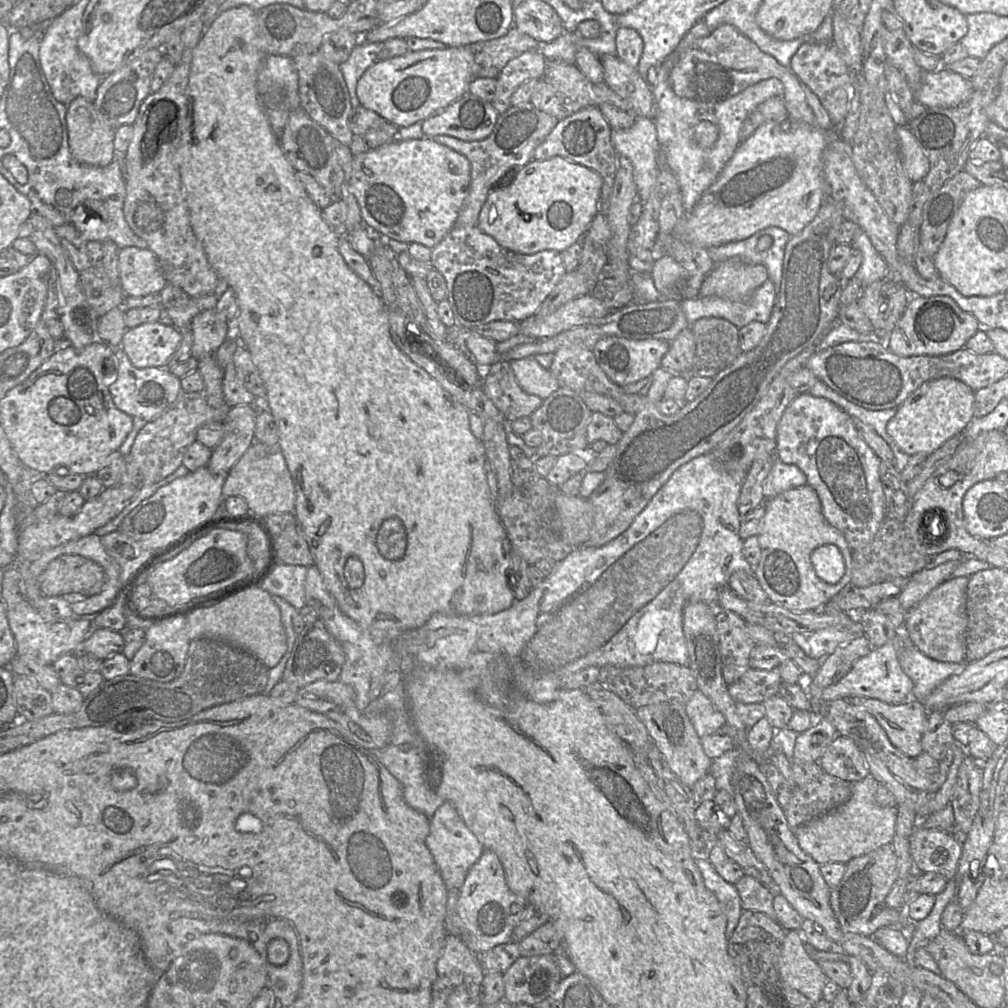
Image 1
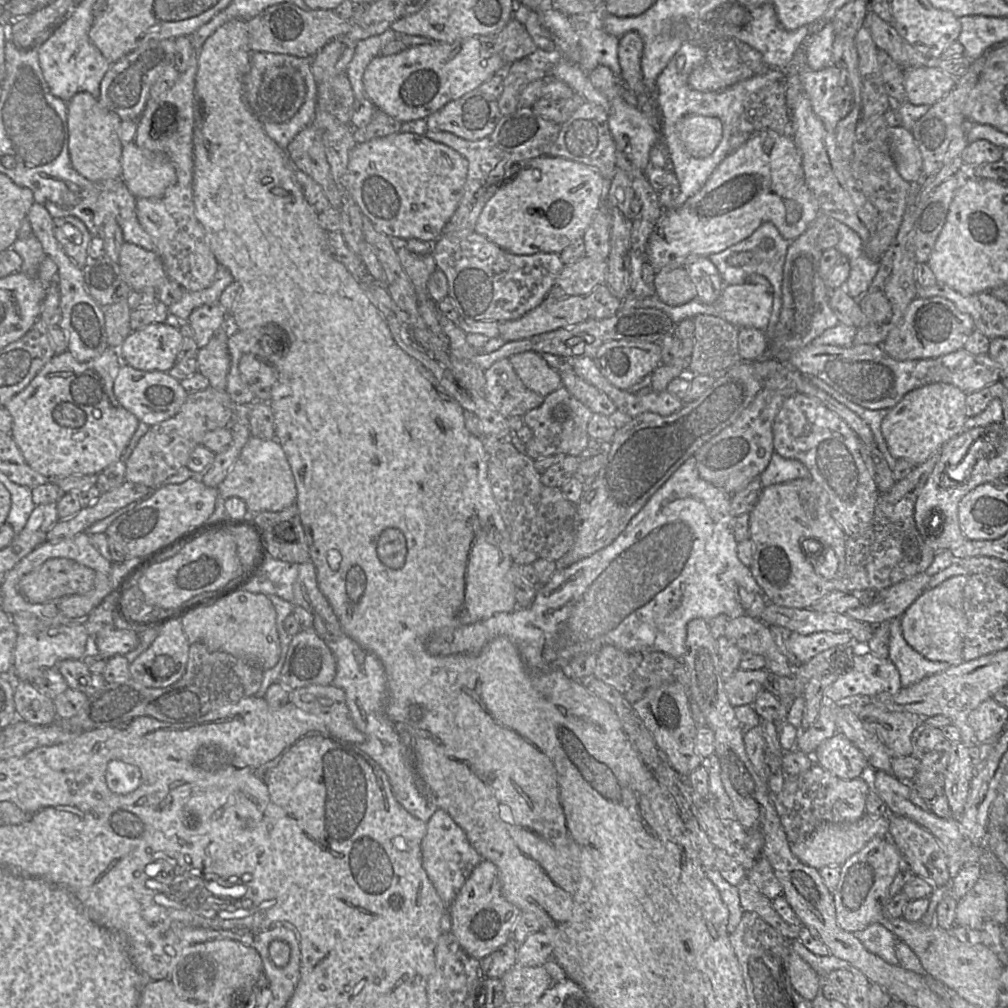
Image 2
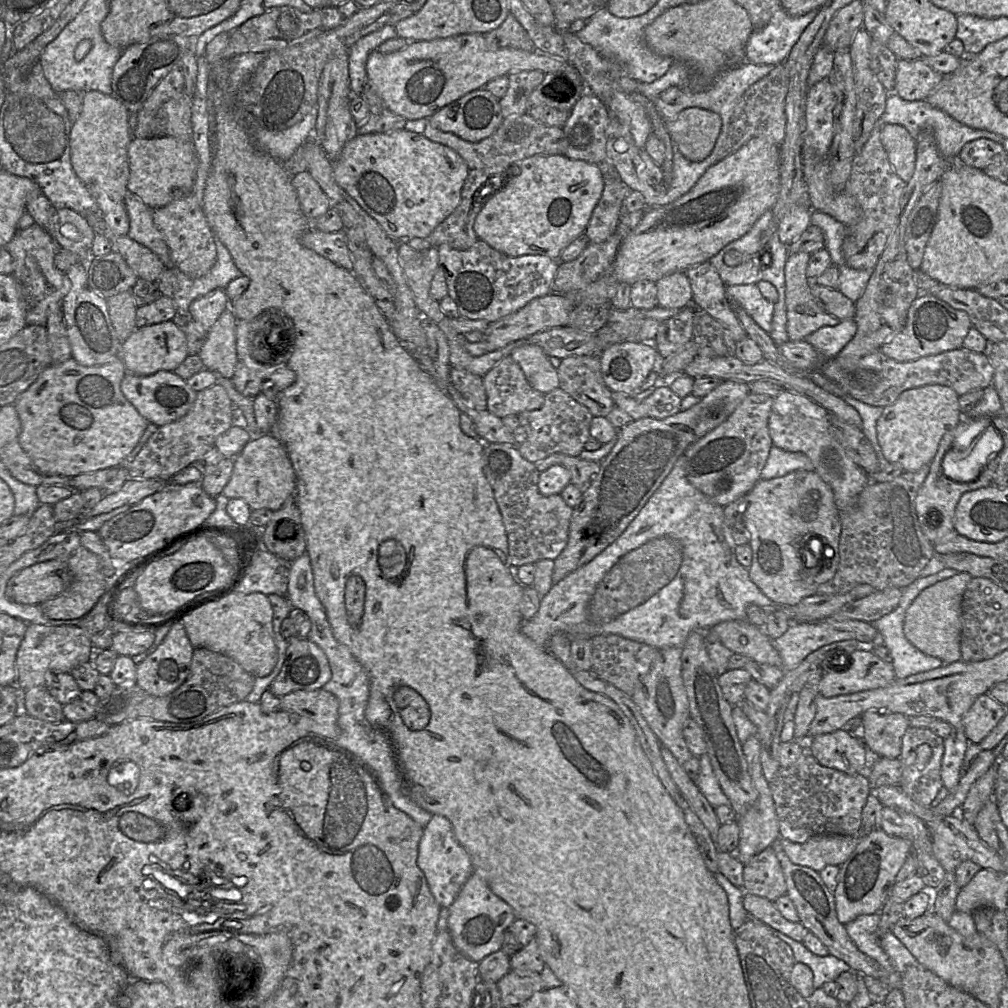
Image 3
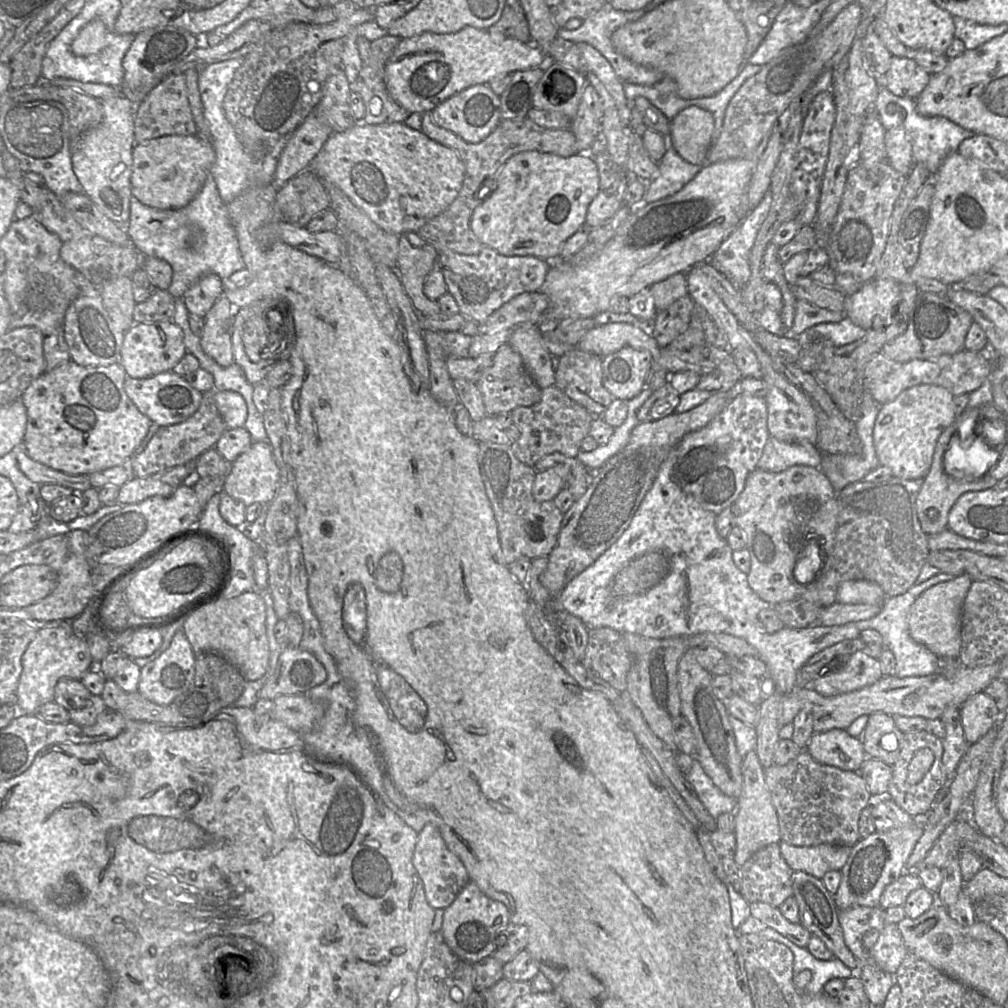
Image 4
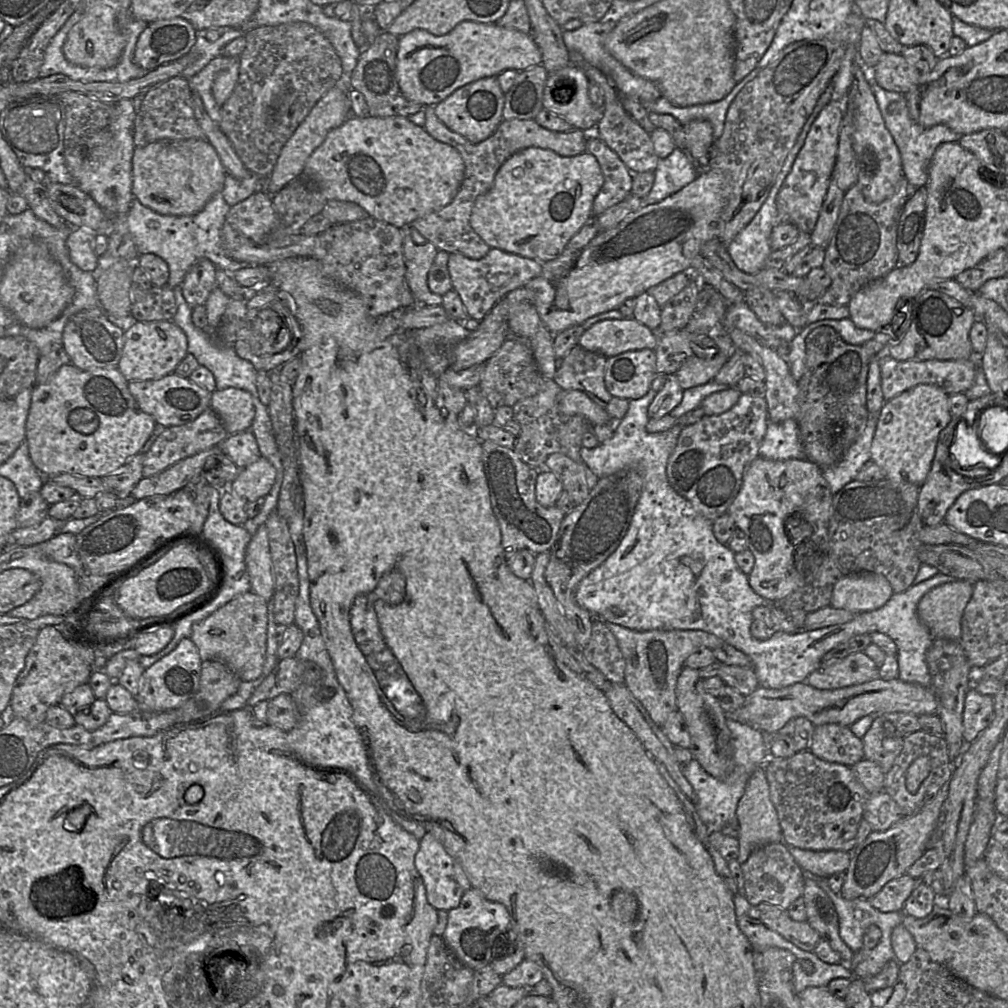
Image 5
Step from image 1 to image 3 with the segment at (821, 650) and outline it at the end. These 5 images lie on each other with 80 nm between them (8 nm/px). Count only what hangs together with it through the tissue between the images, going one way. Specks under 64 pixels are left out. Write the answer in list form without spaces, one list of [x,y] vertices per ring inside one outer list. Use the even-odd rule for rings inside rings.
[[[791,622],[788,630],[773,644],[782,659],[782,669],[790,671],[808,655],[834,642],[854,639],[854,634],[841,631],[826,622]]]

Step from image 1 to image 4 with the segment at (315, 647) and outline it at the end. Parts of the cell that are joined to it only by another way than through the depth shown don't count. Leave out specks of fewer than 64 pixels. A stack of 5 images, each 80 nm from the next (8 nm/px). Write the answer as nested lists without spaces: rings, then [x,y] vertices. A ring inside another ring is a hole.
[[[299,647],[283,649],[274,674],[258,691],[258,698],[273,700],[281,695],[299,695],[323,683],[327,673],[316,657]]]

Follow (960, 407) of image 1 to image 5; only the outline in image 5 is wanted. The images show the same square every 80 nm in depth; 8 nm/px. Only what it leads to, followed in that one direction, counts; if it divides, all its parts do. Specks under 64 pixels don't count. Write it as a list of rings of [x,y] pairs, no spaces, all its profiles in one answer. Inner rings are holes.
[[[933,384],[917,385],[886,401],[878,414],[871,460],[886,472],[886,479],[921,486],[936,452],[940,432],[950,423],[949,395]]]

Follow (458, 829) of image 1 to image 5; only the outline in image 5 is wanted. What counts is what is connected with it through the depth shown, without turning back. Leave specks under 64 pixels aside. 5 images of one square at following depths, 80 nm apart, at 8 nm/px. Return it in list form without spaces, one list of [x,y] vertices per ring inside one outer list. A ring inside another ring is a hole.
[[[426,832],[419,841],[414,864],[423,880],[428,903],[436,910],[449,911],[456,908],[463,894],[472,887],[462,866],[446,852],[443,845],[431,833]]]

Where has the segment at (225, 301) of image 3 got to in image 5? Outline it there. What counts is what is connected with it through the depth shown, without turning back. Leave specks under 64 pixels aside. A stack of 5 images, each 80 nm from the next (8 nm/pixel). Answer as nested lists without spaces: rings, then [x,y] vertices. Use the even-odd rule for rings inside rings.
[[[200,258],[190,266],[181,289],[185,300],[192,308],[205,305],[211,291],[218,287],[216,269],[207,258]]]

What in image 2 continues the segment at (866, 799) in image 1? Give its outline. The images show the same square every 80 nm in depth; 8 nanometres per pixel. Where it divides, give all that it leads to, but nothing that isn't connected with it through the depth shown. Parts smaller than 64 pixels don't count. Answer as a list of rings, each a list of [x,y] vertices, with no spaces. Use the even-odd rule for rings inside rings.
[[[864,814],[851,823],[823,823],[803,842],[790,843],[792,854],[803,864],[817,870],[826,866],[841,866],[852,855],[860,851],[874,837],[888,836],[889,815],[873,818]]]

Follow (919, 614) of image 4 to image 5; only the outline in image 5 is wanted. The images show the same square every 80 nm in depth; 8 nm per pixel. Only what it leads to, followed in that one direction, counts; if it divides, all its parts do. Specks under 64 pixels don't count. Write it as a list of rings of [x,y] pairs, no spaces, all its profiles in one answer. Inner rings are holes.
[[[955,580],[929,590],[917,605],[917,616],[933,638],[959,641],[961,620],[974,582]]]

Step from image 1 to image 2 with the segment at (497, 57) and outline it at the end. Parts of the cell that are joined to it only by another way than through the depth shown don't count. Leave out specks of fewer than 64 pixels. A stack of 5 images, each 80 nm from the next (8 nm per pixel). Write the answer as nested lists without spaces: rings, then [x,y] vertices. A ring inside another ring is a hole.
[[[514,17],[498,33],[478,38],[487,54],[499,55],[507,64],[528,57],[538,49],[525,27]]]

